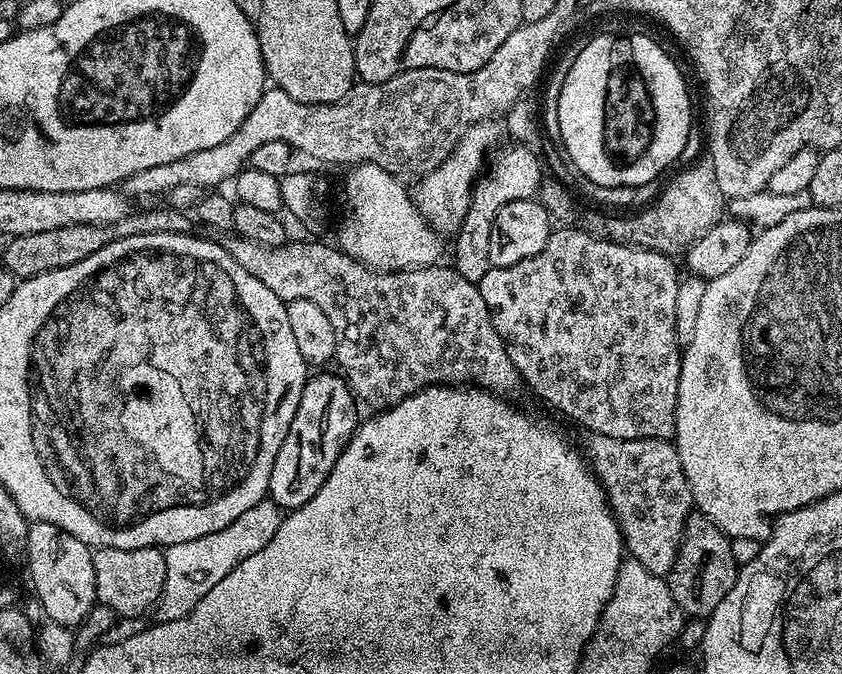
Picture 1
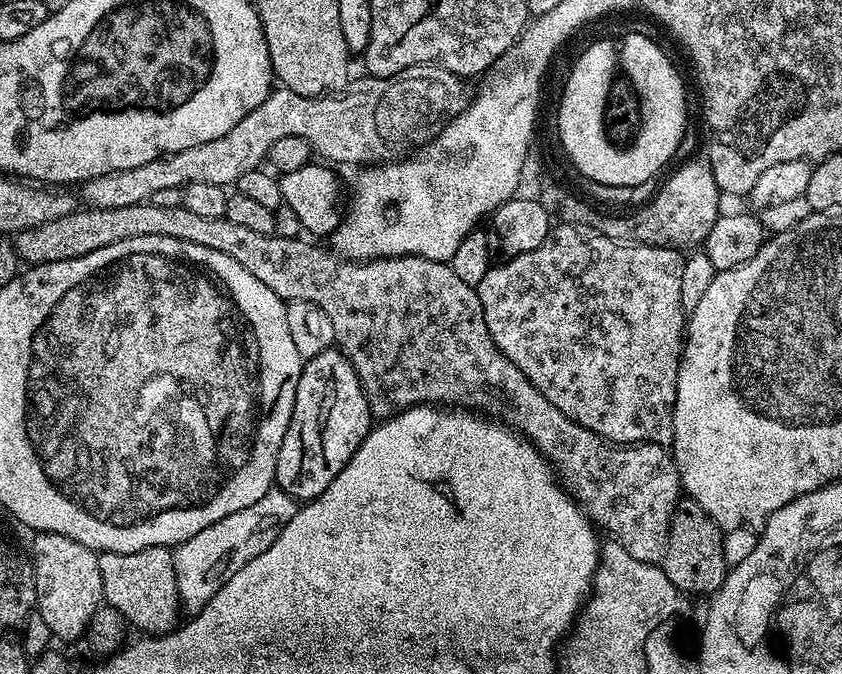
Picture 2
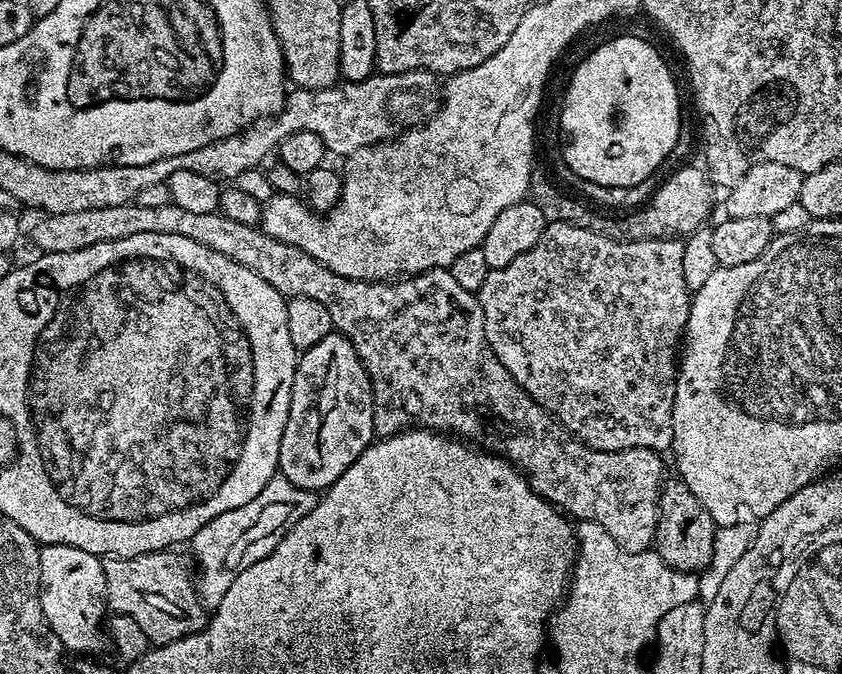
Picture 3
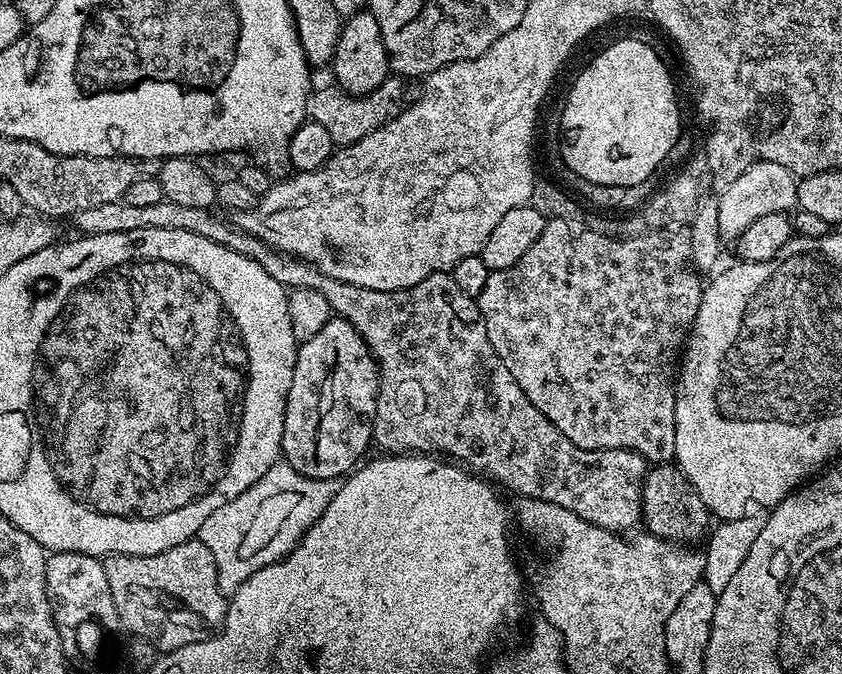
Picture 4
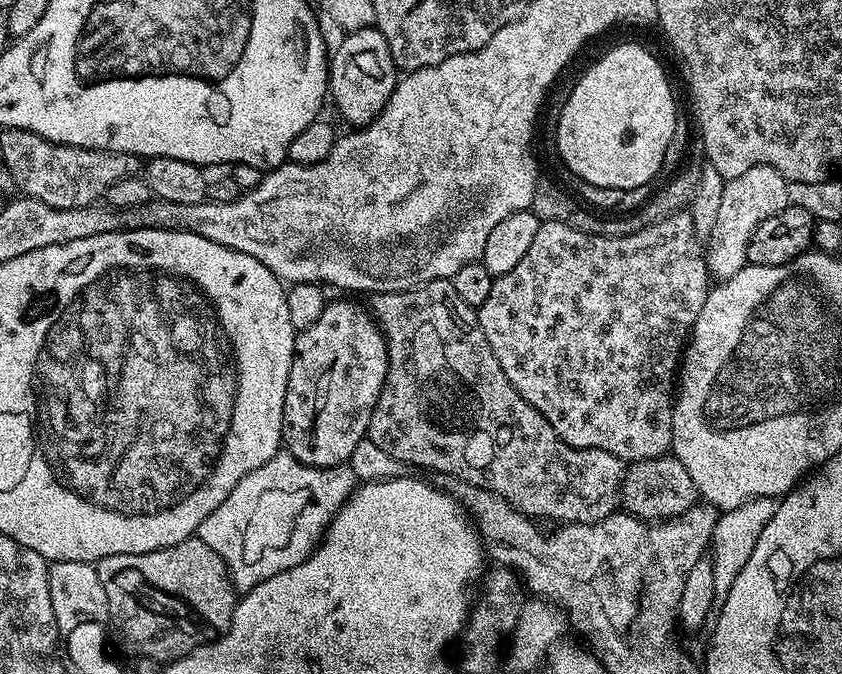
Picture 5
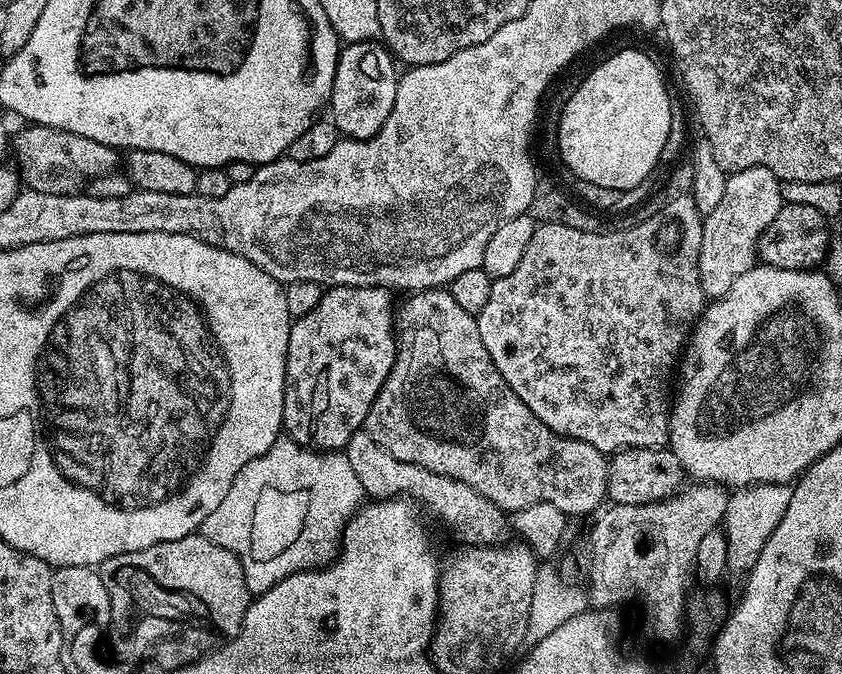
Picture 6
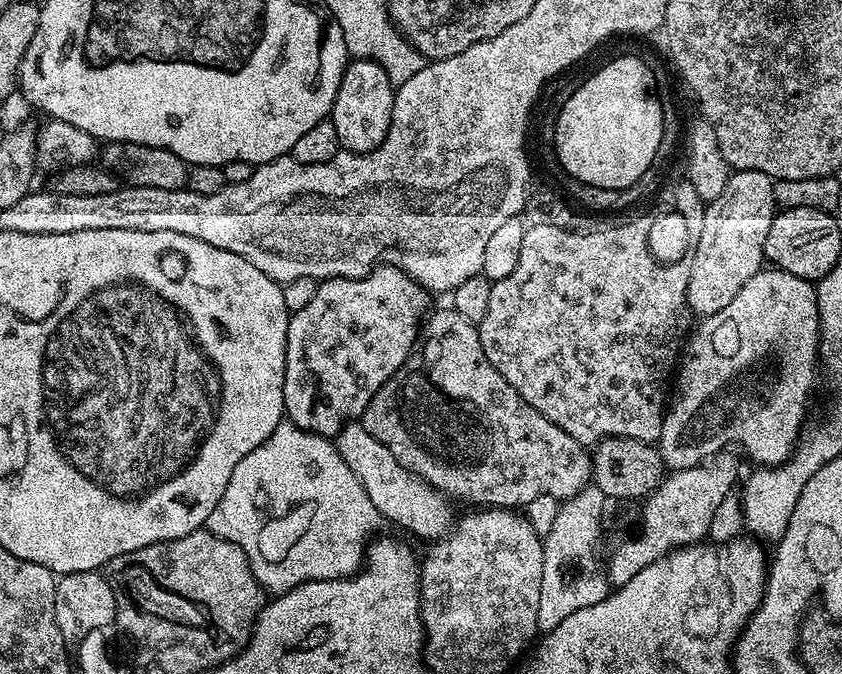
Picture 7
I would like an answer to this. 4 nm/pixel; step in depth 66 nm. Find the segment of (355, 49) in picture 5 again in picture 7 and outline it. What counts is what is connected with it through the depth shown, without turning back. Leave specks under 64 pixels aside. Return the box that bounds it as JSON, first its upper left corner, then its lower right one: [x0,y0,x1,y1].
[330,59,395,152]

